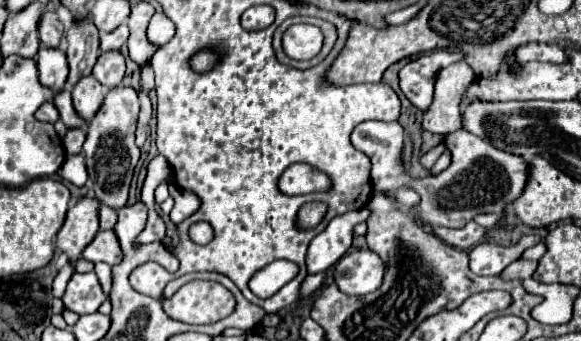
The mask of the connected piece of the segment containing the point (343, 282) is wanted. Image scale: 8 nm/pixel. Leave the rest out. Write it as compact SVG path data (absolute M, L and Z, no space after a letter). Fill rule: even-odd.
M370 249L346 253L334 269L336 285L348 295L366 295L376 291L382 285L382 277L384 263Z

